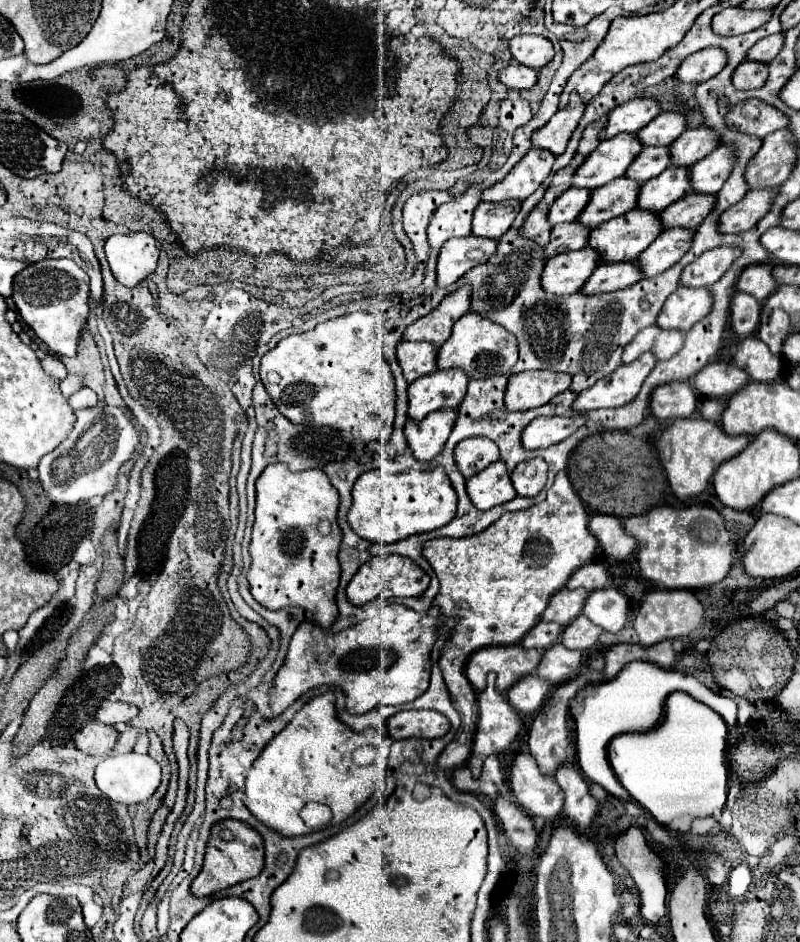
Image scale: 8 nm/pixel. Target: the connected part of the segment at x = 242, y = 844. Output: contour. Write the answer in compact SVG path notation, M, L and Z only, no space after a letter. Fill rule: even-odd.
M220 821L212 827L212 835L210 835L210 841L208 841L208 847L206 847L206 857L204 857L204 867L202 871L198 873L198 877L192 881L192 887L190 891L196 895L196 897L208 897L212 893L218 893L222 889L228 889L236 883L242 883L246 879L252 879L256 877L264 867L264 845L262 845L262 837L252 829L248 827L246 823L242 821ZM222 831L230 831L234 835L232 841L224 841L220 837Z

